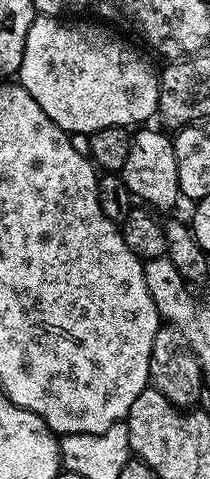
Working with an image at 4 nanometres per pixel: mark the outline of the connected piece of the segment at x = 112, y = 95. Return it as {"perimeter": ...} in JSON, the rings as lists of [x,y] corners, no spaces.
{"perimeter":[[[35,16],[32,27],[28,27],[22,66],[16,74],[17,80],[28,91],[28,95],[32,95],[36,103],[40,103],[44,115],[48,115],[52,123],[56,123],[68,134],[91,134],[104,127],[138,127],[149,122],[146,120],[153,118],[158,111],[159,70],[154,70],[153,63],[136,46],[126,42],[121,37],[121,32],[102,23],[81,25],[78,21],[81,20]]]}

